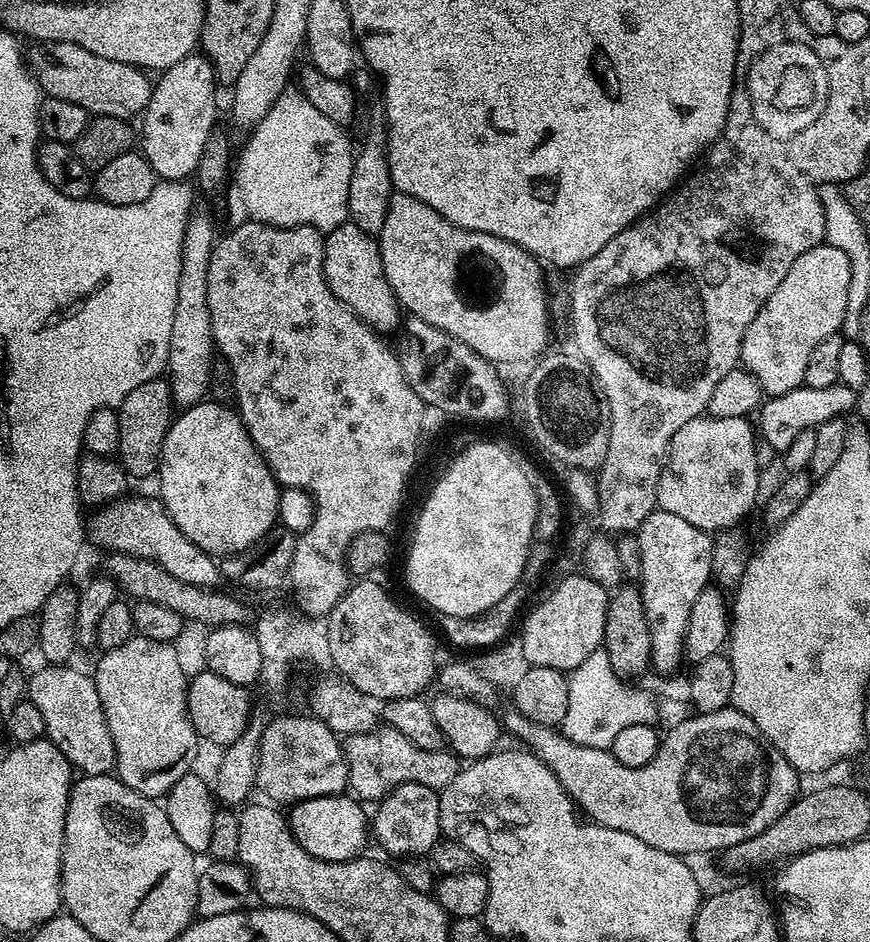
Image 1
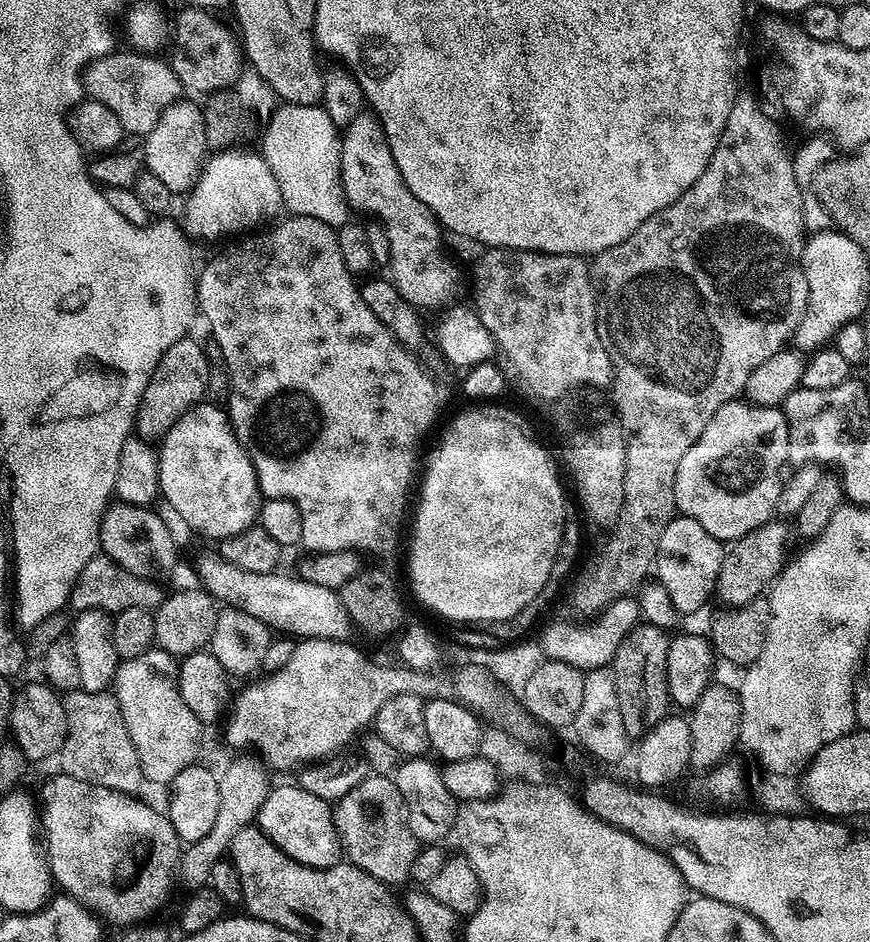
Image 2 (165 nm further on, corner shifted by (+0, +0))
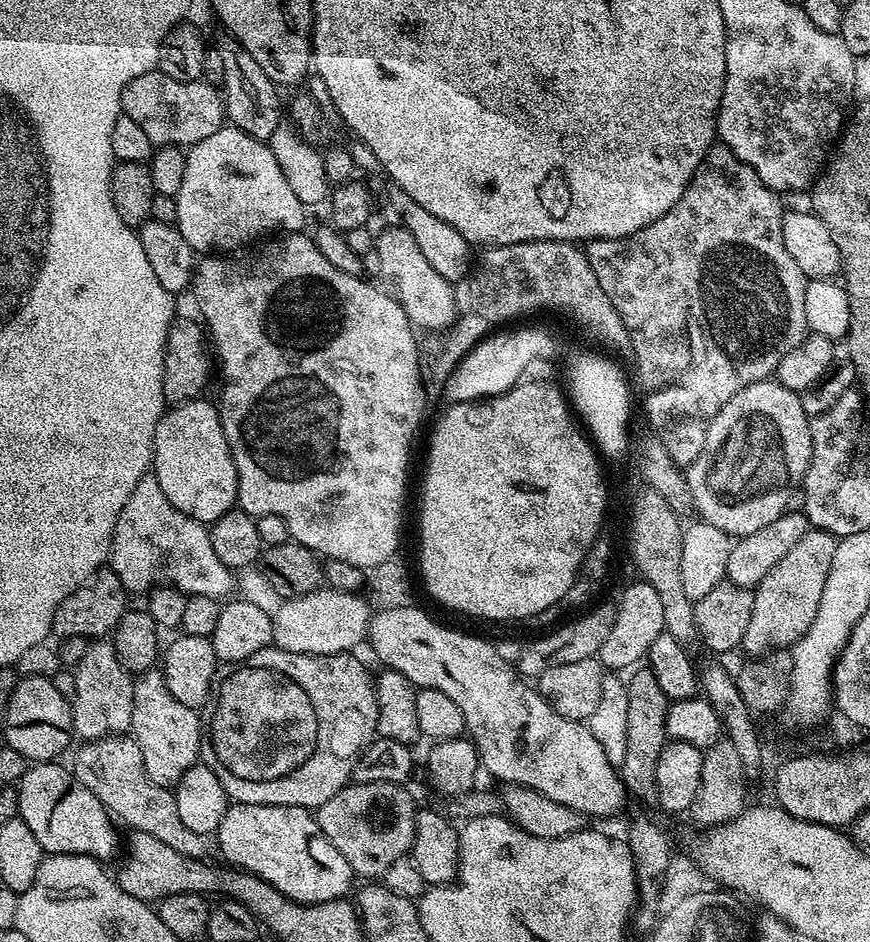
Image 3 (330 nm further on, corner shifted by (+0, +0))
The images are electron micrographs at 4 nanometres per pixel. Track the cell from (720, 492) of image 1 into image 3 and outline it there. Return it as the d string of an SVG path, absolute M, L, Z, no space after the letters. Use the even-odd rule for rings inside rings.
M775 379L759 380L734 394L710 421L706 442L693 464L687 465L688 489L695 511L706 524L718 526L726 535L739 538L770 526L774 518L789 511L792 495L803 485L811 460L810 417L802 410L800 393L792 392Z

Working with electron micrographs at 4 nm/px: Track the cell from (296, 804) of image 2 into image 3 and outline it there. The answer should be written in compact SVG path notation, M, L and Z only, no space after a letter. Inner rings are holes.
M233 803L214 833L215 840L231 867L253 872L299 904L339 900L353 891L354 873L350 862L334 850L334 842L322 834L315 815L307 808Z

